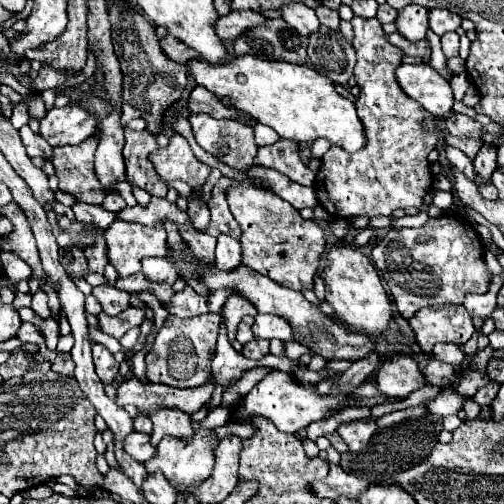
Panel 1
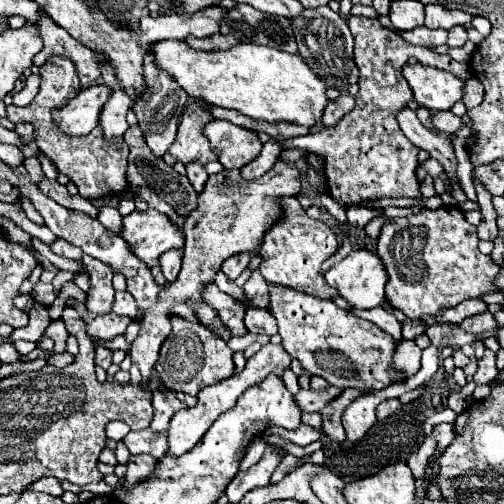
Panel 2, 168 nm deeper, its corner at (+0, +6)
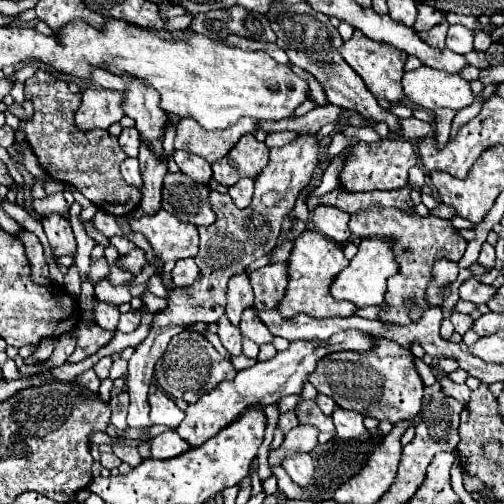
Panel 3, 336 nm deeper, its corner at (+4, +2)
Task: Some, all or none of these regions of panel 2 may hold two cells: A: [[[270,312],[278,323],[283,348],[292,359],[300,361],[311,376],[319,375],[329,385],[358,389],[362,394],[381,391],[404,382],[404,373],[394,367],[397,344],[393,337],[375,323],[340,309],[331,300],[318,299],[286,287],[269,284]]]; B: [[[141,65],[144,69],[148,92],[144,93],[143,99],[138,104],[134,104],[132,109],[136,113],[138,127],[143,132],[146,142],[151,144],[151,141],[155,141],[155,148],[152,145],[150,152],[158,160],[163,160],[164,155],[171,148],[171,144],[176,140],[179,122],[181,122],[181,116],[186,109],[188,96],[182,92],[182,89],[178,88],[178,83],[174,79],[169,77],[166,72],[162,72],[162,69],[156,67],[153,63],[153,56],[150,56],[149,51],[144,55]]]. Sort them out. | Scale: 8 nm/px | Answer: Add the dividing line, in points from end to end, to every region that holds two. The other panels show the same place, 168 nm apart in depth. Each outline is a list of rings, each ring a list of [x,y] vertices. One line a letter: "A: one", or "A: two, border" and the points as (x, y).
A: one
B: one

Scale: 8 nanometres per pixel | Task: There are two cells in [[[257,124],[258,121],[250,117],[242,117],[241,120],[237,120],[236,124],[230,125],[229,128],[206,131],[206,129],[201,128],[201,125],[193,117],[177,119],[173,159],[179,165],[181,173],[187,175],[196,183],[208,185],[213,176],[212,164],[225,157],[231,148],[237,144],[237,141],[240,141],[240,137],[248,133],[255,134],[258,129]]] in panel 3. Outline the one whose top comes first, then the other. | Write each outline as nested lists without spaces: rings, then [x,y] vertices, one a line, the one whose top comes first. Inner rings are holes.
[[[183,117],[176,121],[174,149],[188,151],[214,164],[229,153],[240,137],[255,134],[257,124],[258,121],[250,117],[242,117],[229,128],[206,131],[193,117]]]
[[[175,150],[173,159],[179,165],[179,170],[190,179],[201,185],[208,185],[213,176],[212,164],[203,157],[188,151]]]

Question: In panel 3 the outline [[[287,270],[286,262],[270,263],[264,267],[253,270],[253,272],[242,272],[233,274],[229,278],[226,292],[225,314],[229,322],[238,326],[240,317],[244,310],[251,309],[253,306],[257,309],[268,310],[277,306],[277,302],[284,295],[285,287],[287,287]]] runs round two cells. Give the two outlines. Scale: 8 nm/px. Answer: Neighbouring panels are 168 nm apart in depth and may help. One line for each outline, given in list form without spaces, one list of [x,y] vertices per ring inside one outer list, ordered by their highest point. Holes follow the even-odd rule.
[[[286,262],[270,263],[248,272],[254,293],[254,307],[261,310],[276,307],[287,287],[287,276]]]
[[[248,271],[233,274],[229,278],[226,292],[225,314],[229,322],[238,326],[244,310],[254,306],[254,293],[248,277]]]

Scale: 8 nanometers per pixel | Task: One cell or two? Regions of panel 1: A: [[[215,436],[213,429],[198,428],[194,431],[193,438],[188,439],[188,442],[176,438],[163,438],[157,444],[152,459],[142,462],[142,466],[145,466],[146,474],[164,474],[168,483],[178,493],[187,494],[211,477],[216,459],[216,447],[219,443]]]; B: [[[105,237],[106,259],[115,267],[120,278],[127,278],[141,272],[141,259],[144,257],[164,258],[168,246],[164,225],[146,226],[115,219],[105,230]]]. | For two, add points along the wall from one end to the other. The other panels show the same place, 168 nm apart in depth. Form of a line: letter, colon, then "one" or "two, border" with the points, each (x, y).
A: one
B: one

